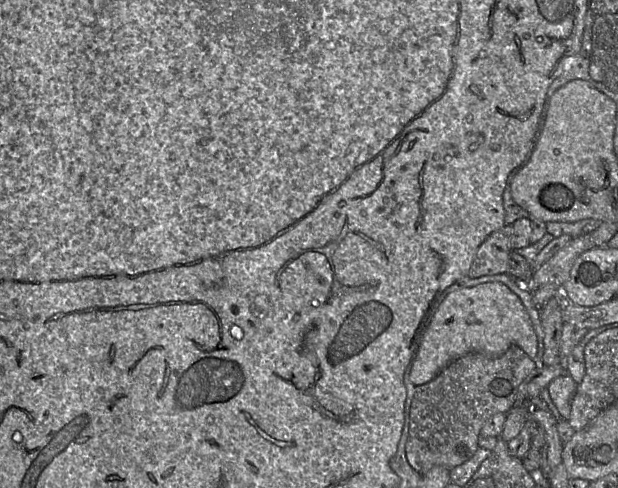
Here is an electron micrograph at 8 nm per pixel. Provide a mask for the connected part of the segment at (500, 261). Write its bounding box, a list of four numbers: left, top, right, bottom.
[467,224,512,278]

